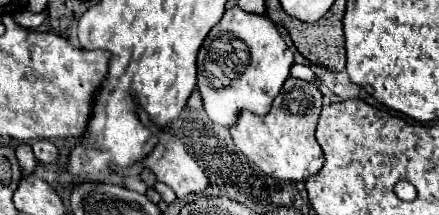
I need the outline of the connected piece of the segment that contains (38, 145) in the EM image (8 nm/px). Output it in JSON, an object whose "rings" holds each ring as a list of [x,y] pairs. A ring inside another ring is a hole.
{"rings":[[[36,140],[32,144],[32,150],[34,150],[34,156],[38,158],[38,162],[44,162],[44,164],[56,162],[56,158],[58,158],[58,148],[48,140]]]}

